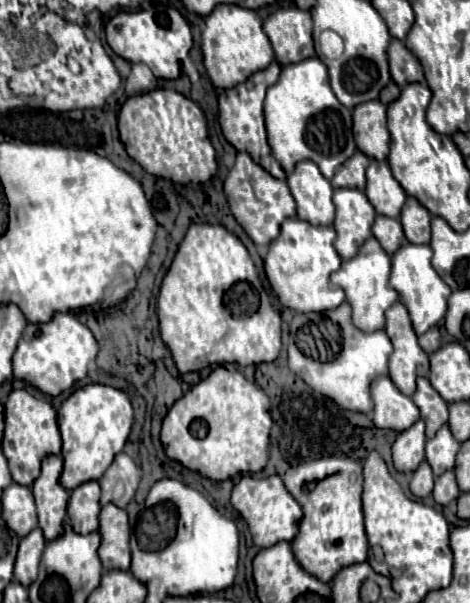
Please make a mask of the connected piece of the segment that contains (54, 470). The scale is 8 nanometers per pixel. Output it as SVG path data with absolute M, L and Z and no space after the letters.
M47 455L41 463L41 475L31 485L39 527L47 541L57 539L63 533L63 519L67 511L69 491L59 485L63 471L63 459L59 455Z

